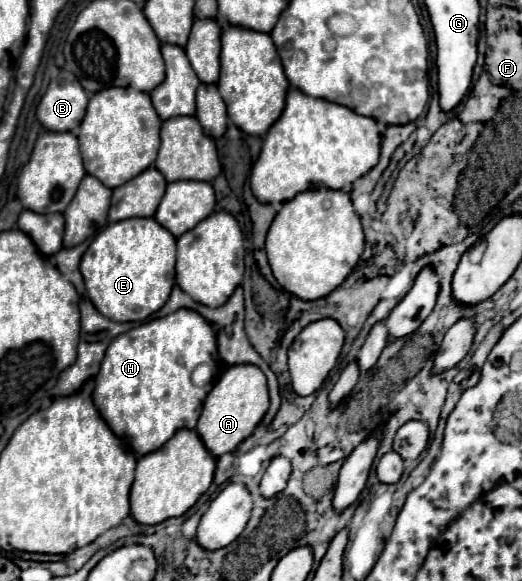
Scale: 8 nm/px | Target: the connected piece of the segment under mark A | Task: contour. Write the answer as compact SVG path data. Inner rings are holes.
M231 366L221 374L221 378L207 394L195 432L203 440L209 454L219 458L227 452L235 452L235 448L263 420L267 410L269 410L269 394L263 372L255 366Z

